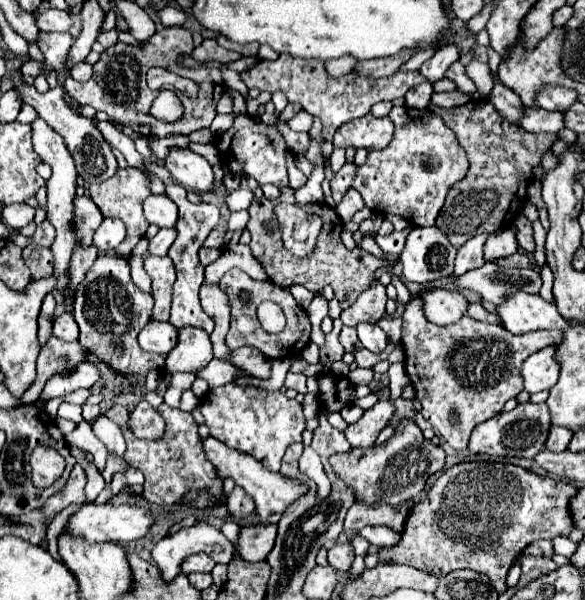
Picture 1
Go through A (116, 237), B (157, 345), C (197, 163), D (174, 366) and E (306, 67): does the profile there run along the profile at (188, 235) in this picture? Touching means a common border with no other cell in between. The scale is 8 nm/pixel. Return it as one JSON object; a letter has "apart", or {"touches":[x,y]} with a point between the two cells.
{"A":"apart","B":{"touches":[172,324]},"C":{"touches":[180,184]},"D":{"touches":[194,328]},"E":"apart"}

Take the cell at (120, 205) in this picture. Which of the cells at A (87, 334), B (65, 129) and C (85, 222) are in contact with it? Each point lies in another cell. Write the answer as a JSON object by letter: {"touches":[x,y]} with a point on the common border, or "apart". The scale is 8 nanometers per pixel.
{"A":{"touches":[119,255]},"B":{"touches":[106,180]},"C":{"touches":[96,205]}}

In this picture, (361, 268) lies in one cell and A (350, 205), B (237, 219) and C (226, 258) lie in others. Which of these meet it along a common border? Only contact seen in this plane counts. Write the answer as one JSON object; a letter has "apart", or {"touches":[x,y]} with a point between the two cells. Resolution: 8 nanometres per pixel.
{"A":{"touches":[338,215]},"B":{"touches":[248,218]},"C":{"touches":[258,261]}}

